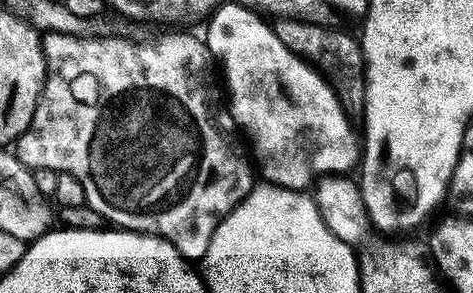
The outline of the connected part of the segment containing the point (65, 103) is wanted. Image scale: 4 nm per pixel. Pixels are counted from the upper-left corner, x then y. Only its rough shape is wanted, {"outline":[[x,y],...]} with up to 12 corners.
{"outline":[[41,35],[17,156],[201,260],[256,185],[201,37]]}

